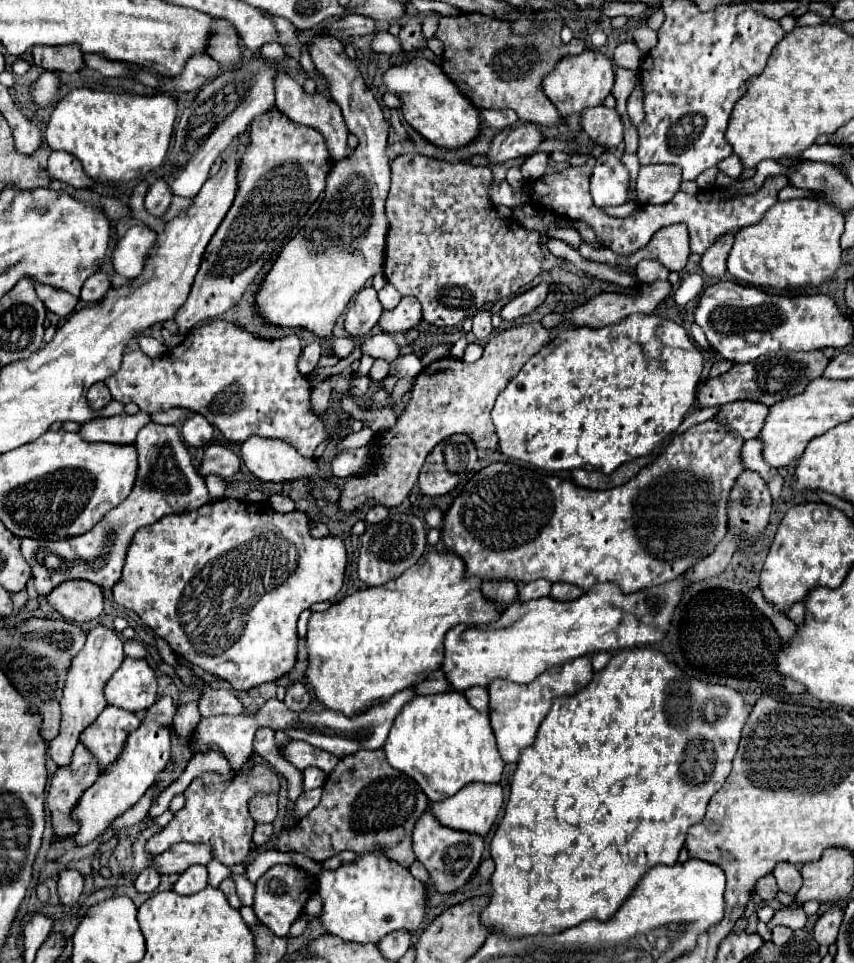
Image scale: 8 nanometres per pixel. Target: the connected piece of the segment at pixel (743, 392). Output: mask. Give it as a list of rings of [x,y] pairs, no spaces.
[[[778,352],[778,354],[764,354],[762,358],[756,358],[754,362],[746,362],[746,364],[734,364],[732,370],[728,370],[722,376],[716,378],[708,378],[698,386],[698,402],[702,408],[710,408],[710,406],[724,406],[728,402],[734,400],[756,400],[768,406],[774,406],[778,402],[782,402],[782,398],[790,398],[794,394],[802,394],[802,390],[806,390],[806,386],[814,380],[822,376],[822,370],[828,366],[828,358],[822,352]]]

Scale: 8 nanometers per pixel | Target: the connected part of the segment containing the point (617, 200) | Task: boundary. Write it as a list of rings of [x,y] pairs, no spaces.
[[[610,152],[596,158],[596,166],[590,178],[590,194],[598,208],[618,206],[630,202],[630,174],[626,166]]]

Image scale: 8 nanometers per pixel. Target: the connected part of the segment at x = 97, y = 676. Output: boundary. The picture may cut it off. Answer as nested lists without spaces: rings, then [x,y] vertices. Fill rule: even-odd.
[[[96,626],[92,632],[88,632],[88,640],[86,640],[84,648],[78,652],[78,656],[74,658],[68,678],[66,678],[64,696],[60,702],[62,704],[60,734],[48,742],[48,754],[58,766],[70,764],[74,746],[78,746],[78,742],[80,742],[82,730],[86,730],[86,726],[90,726],[98,718],[98,714],[108,706],[102,690],[104,690],[106,682],[112,678],[112,674],[120,668],[122,660],[124,660],[122,640],[116,630],[106,628],[106,626]],[[50,744],[52,744],[52,748],[50,748]]]

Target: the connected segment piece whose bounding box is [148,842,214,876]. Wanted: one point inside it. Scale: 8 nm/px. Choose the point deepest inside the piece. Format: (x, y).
(181, 856)

